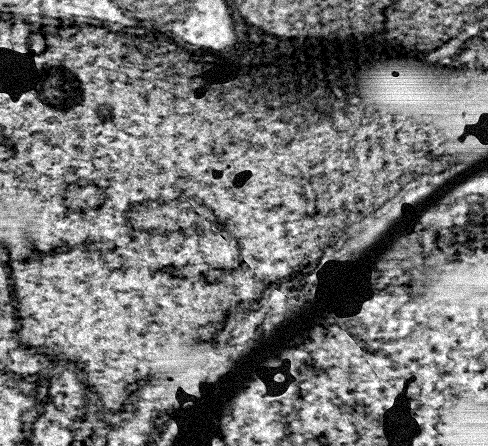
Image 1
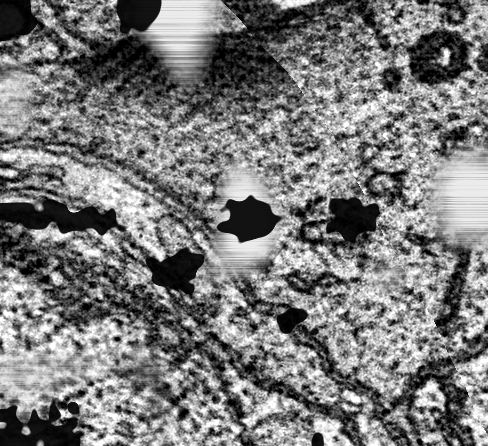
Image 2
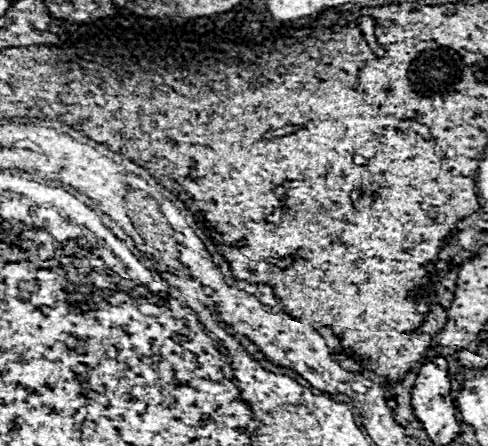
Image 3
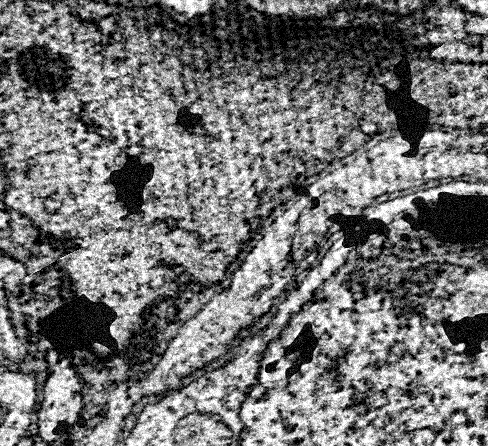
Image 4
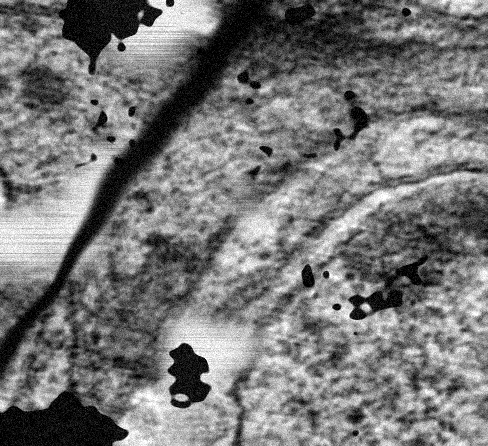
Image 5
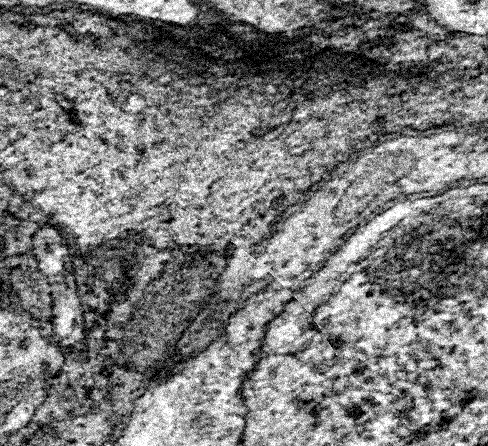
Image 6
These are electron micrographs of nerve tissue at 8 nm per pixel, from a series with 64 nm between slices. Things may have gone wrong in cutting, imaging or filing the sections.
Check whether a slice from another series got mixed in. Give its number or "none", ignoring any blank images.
none

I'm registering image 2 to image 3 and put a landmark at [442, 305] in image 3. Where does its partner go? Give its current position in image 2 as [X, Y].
[447, 293]

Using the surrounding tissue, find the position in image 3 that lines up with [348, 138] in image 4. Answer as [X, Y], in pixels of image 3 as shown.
[111, 129]

